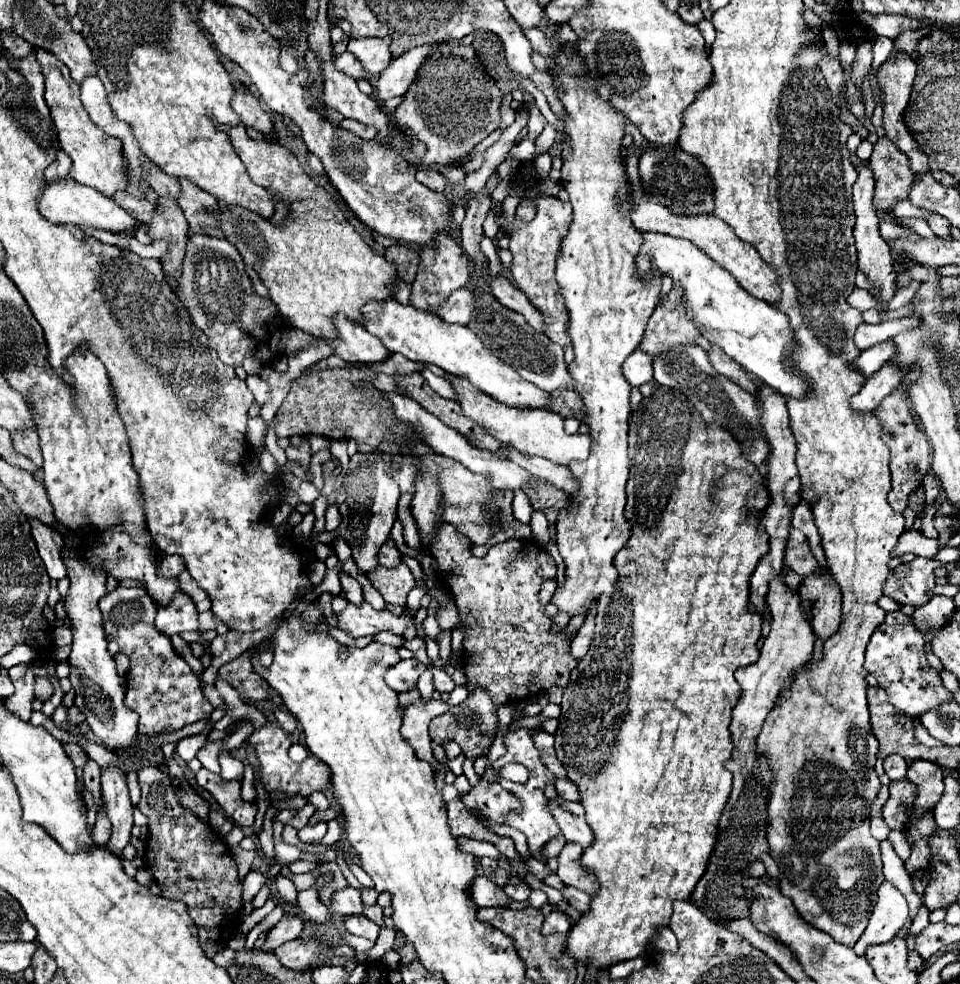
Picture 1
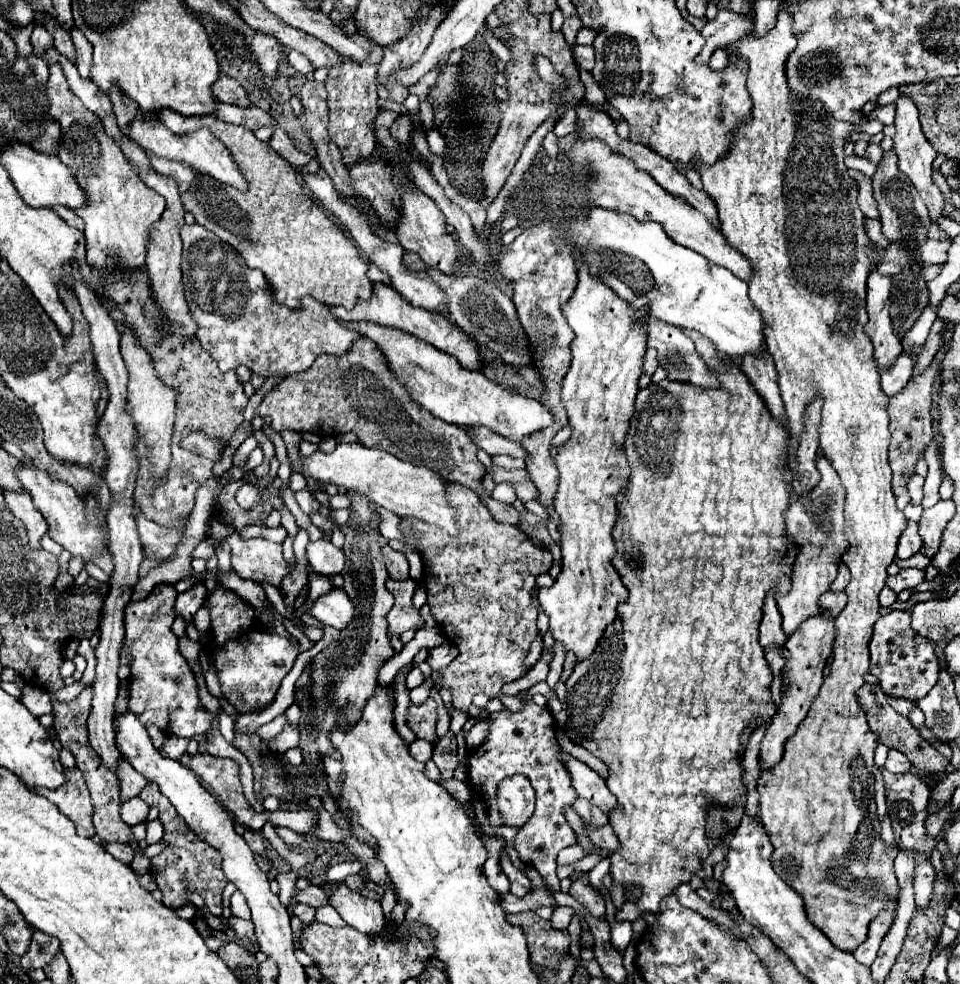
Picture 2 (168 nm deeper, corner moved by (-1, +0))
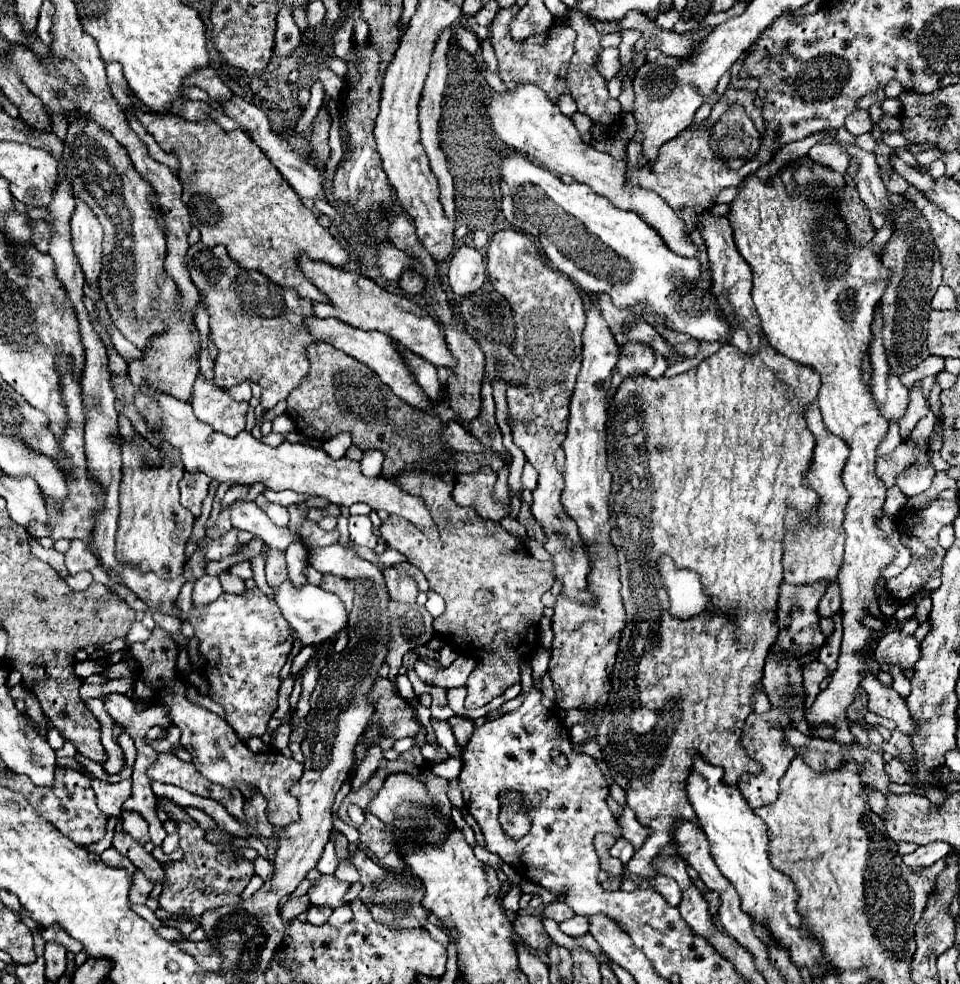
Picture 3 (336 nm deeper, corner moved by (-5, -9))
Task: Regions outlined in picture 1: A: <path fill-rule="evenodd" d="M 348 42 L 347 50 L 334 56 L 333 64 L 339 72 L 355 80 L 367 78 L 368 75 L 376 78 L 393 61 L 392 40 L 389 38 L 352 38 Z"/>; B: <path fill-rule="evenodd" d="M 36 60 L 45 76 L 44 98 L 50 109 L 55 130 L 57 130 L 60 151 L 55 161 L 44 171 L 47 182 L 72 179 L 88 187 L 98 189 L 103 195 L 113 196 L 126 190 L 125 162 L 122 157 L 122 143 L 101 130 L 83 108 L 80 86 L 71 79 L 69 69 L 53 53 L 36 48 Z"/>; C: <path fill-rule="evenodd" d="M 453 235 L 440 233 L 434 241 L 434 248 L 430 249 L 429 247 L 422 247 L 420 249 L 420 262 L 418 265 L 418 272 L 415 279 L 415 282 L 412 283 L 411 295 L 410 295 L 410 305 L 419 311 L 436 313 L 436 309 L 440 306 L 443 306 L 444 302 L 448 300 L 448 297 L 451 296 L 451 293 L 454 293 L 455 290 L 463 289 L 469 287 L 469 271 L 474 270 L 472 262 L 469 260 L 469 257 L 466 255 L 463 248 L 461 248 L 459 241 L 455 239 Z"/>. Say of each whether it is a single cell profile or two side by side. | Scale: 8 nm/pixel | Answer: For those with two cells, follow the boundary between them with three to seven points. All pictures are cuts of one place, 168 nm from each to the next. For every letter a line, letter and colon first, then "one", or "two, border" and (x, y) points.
A: two, border (346, 51), (350, 52), (359, 61), (367, 75)
B: two, border (60, 150), (69, 157), (71, 162), (69, 172), (71, 178)
C: one

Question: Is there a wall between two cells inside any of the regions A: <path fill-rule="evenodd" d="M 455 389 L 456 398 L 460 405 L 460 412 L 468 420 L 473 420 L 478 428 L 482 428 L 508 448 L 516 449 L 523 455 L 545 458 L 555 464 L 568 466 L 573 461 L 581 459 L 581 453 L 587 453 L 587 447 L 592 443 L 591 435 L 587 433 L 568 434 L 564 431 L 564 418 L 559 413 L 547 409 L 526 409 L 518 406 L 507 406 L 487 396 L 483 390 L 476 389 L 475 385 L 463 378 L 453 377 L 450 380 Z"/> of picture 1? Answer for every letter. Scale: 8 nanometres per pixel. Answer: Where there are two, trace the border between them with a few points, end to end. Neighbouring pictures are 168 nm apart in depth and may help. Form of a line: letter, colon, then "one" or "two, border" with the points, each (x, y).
A: one

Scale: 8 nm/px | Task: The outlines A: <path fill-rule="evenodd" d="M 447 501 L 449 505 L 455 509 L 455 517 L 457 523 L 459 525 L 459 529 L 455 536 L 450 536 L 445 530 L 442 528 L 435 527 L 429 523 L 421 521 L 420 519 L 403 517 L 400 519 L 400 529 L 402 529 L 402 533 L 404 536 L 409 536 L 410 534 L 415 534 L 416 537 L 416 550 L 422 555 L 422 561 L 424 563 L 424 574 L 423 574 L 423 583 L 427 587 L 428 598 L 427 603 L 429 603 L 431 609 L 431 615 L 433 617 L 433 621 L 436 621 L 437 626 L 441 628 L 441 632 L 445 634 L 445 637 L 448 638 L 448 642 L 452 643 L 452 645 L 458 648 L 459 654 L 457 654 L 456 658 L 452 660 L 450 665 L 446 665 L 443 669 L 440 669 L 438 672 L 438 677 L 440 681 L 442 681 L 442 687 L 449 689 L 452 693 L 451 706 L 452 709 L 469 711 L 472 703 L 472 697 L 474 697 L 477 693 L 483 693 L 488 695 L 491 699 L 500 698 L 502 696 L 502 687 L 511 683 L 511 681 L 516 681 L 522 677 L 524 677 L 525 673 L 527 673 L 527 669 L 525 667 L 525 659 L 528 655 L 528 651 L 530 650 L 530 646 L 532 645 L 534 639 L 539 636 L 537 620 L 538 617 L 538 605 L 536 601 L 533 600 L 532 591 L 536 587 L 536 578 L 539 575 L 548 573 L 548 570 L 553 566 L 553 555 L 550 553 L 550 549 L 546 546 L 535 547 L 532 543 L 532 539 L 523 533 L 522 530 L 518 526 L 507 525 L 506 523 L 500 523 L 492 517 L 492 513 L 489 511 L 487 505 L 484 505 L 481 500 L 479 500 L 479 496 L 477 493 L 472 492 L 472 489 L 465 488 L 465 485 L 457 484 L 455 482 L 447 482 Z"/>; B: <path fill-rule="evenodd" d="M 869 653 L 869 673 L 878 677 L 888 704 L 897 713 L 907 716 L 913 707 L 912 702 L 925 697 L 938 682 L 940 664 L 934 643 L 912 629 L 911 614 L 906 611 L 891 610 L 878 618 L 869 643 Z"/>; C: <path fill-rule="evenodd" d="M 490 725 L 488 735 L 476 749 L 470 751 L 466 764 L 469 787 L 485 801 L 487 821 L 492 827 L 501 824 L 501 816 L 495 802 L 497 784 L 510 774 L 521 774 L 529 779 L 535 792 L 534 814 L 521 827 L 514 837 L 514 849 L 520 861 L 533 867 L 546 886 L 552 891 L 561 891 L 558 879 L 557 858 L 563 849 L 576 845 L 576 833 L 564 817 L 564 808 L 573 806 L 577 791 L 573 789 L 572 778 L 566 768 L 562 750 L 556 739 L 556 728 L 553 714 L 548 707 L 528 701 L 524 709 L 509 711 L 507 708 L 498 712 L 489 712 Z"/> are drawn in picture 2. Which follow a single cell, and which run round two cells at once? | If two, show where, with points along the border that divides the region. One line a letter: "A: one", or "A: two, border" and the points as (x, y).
A: one
B: two, border (886, 694), (889, 693), (893, 696), (908, 698), (912, 701)
C: one

